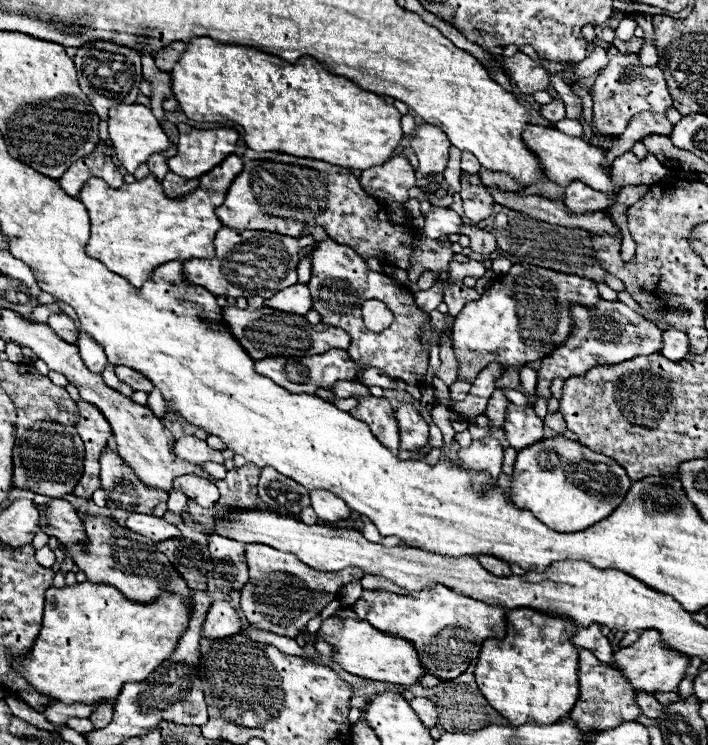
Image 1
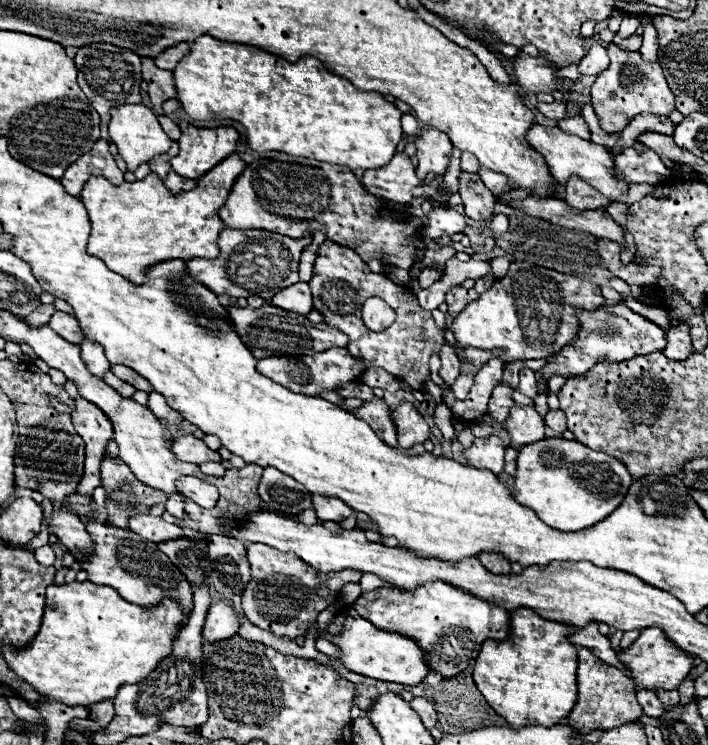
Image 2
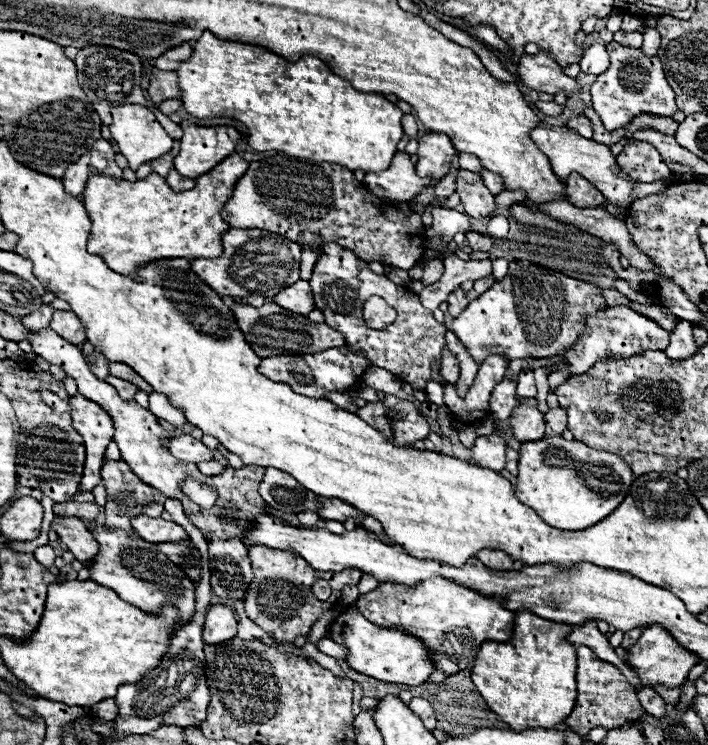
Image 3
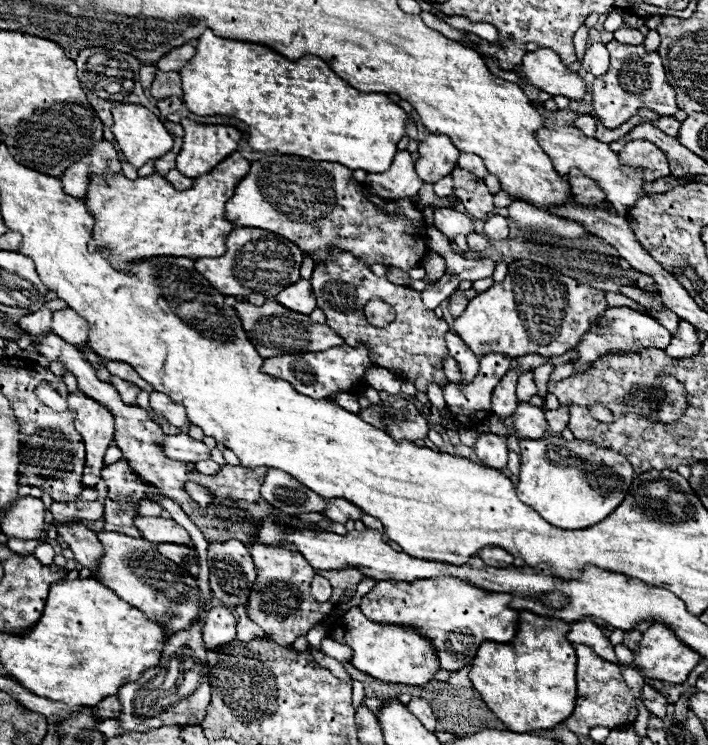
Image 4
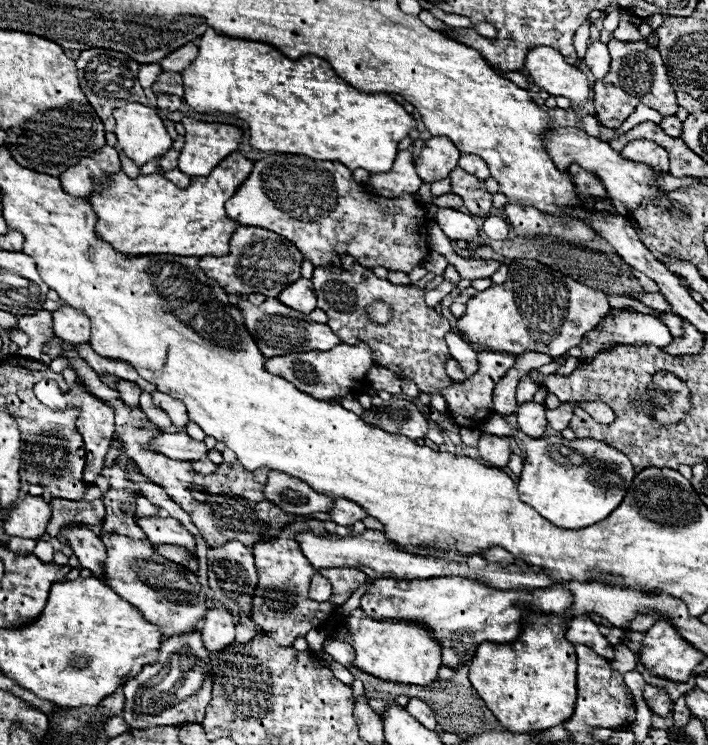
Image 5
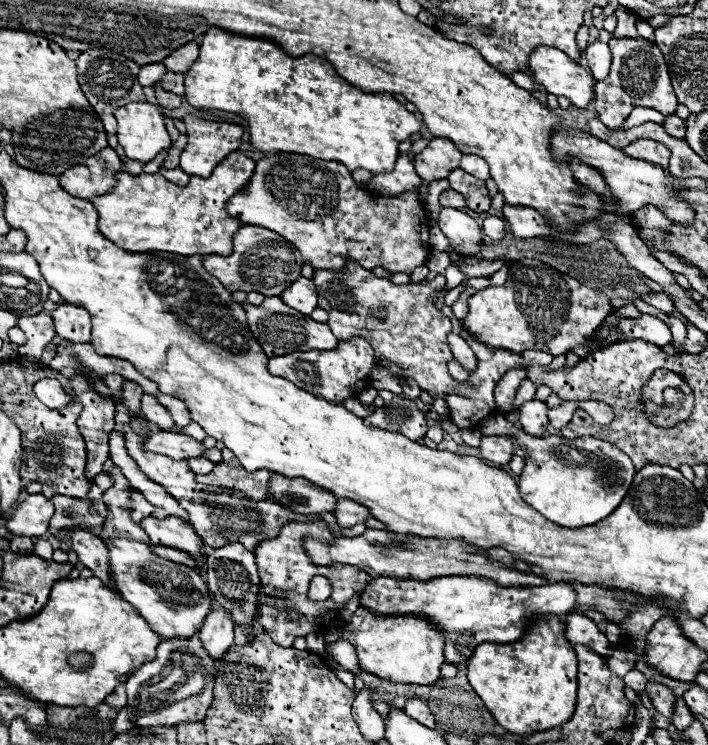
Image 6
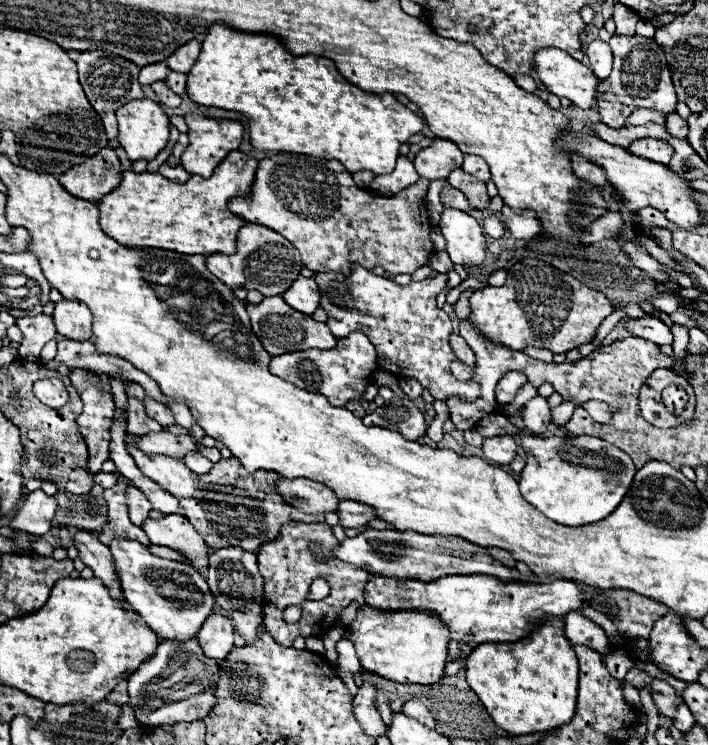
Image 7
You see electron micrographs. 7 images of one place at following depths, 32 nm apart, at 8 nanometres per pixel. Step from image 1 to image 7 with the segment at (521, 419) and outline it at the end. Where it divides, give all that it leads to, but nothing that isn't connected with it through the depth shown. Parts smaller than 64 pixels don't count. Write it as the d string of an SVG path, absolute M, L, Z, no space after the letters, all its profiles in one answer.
M536 396L530 402L526 402L524 410L520 410L520 416L522 416L524 428L538 436L538 434L546 432L546 428L550 424L550 406L548 406L546 398Z

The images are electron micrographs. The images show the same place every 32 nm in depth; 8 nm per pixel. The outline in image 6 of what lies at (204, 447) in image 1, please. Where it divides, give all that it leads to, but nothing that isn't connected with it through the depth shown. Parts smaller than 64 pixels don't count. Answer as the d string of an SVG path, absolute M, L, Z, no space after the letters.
M156 432L154 440L148 440L144 444L146 450L150 450L154 444L156 454L170 456L174 460L188 460L188 458L202 458L204 456L204 444L186 436L186 434L174 434L174 432Z

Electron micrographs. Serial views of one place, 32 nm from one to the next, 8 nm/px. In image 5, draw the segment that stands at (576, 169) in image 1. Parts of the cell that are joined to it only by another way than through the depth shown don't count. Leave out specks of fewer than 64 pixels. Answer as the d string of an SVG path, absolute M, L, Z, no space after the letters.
M556 126L552 130L546 130L546 134L542 134L542 138L544 138L546 152L550 154L550 158L558 166L558 170L564 170L566 172L572 164L578 164L586 172L590 172L596 178L600 178L600 182L606 188L608 198L612 200L616 212L622 214L622 216L628 216L630 210L634 210L634 206L638 206L644 198L656 200L662 194L666 194L666 192L656 190L656 184L658 184L658 178L660 176L656 176L654 170L650 170L644 164L626 162L620 156L620 152L616 152L616 150L610 148L608 142L602 142L598 138L592 138L592 136L586 136L578 128L562 128L562 126Z

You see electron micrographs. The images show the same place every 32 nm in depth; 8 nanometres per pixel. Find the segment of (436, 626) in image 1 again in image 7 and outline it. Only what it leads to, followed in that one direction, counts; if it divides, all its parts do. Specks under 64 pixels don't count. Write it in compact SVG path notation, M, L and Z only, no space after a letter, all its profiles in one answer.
M446 576L432 582L372 578L364 590L366 606L382 612L424 610L436 614L450 630L448 662L468 658L482 642L516 642L530 634L546 616L562 616L582 608L578 584L554 580L550 584L502 584L490 576Z

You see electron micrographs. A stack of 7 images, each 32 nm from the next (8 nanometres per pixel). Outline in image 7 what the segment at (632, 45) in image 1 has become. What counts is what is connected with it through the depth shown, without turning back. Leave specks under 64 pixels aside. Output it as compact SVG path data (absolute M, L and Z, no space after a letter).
M616 4L612 8L612 18L616 22L618 36L634 36L636 34L636 14L630 8Z

